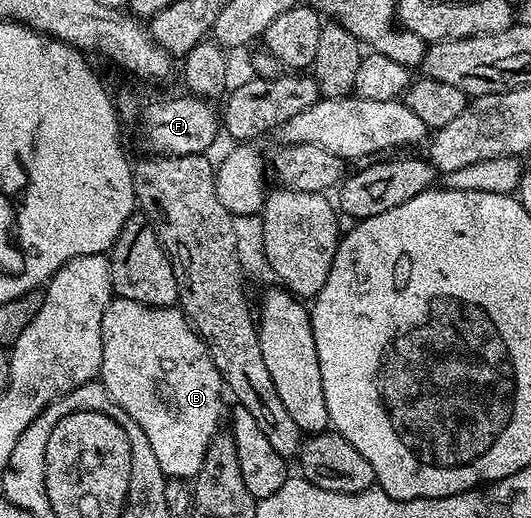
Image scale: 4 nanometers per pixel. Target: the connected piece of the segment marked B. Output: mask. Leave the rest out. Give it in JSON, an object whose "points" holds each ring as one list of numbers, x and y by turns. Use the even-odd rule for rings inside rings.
{"points":[[114,296,107,311,103,311,101,338,103,363,99,374,100,384,105,386,113,402,123,407,123,411,127,411,135,423,139,423,166,478,196,477,199,467,203,467,203,455,207,455,207,447,219,431,220,425,217,424,221,421,223,382,203,339,189,324,188,317,177,307,151,307]]}

